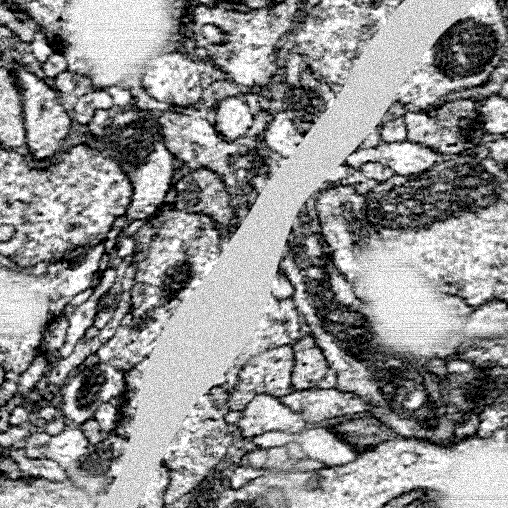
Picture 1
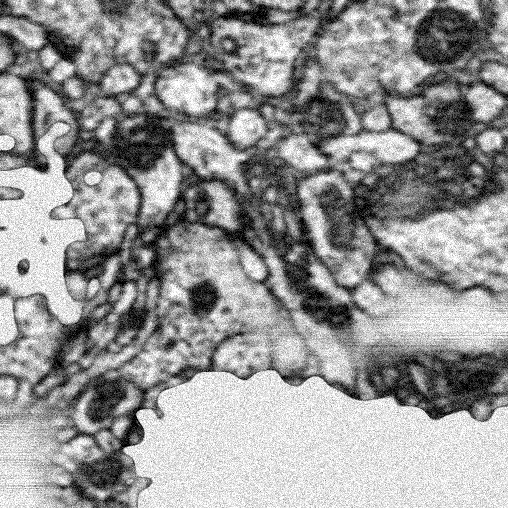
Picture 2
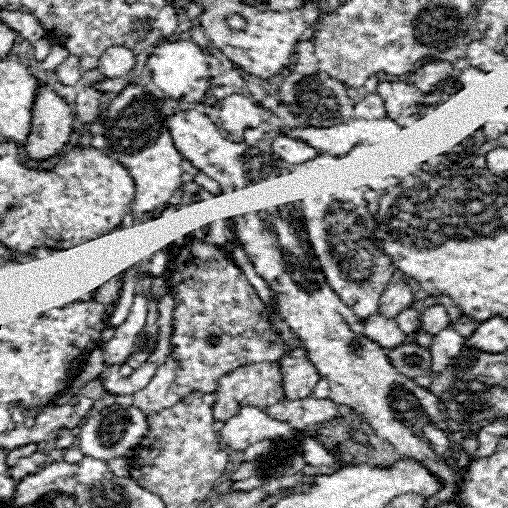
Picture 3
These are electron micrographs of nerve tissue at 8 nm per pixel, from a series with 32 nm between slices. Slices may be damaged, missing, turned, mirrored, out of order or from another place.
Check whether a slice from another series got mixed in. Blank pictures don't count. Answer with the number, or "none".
none

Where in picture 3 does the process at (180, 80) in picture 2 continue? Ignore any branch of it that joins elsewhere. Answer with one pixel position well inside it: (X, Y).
(180, 70)

